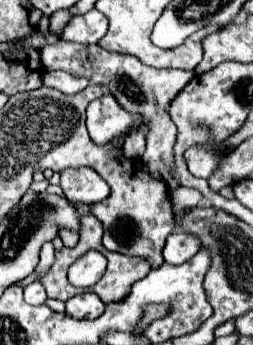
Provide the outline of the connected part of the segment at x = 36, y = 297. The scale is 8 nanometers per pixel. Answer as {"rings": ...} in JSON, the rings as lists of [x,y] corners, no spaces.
{"rings":[[[31,282],[25,286],[25,302],[27,304],[33,304],[33,306],[41,306],[45,304],[47,296],[45,296],[45,290],[43,290],[43,284],[41,282]]]}

